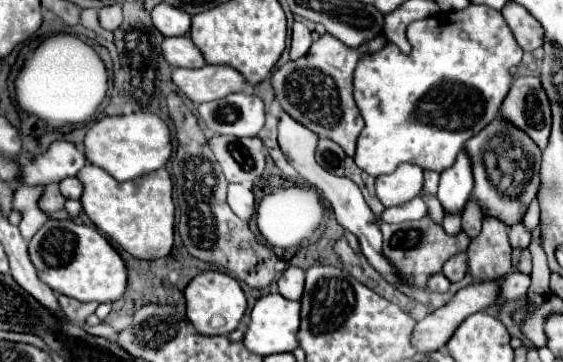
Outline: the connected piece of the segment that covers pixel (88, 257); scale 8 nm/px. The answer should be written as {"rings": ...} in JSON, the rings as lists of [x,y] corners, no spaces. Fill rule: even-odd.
{"rings":[[[48,219],[42,227],[42,233],[34,235],[34,239],[30,241],[28,251],[40,279],[56,293],[68,295],[78,301],[108,303],[120,299],[126,291],[126,263],[96,227],[80,225],[74,221]]]}

